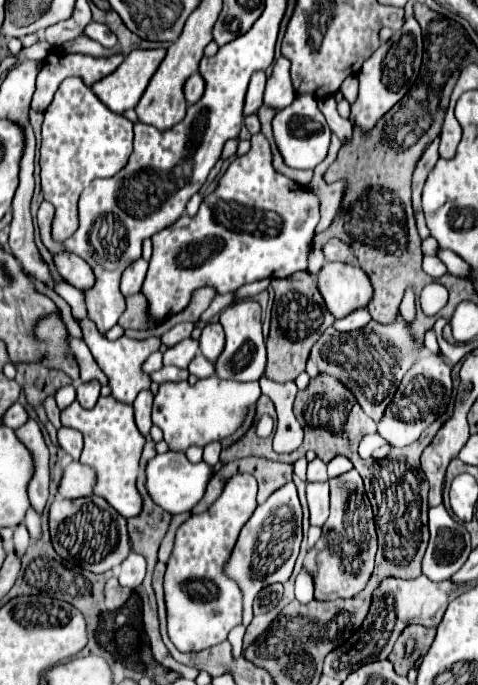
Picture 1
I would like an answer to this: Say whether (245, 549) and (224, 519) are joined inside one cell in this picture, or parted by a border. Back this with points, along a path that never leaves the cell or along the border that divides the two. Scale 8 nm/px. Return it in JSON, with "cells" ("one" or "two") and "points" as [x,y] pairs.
{"cells":"two","points":[[225,568],[226,562],[229,562],[230,554],[237,544],[237,539],[245,523],[249,521],[254,513]]}

